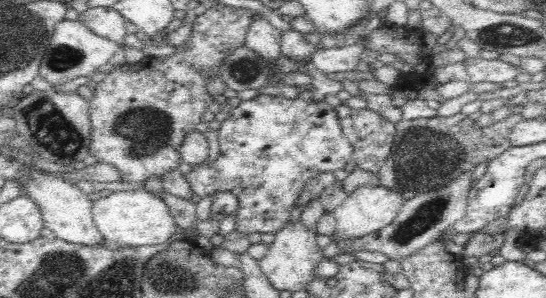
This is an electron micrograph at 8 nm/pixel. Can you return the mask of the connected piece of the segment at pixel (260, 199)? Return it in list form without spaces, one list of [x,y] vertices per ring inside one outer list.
[[[261,94],[252,100],[242,101],[221,124],[217,134],[222,155],[213,166],[205,163],[194,166],[194,170],[186,175],[186,181],[194,189],[196,198],[200,199],[217,191],[232,192],[240,205],[237,230],[246,235],[275,235],[279,229],[286,227],[307,181],[321,173],[344,169],[353,154],[353,147],[342,133],[334,107],[324,101],[316,103],[300,97],[292,100]]]

